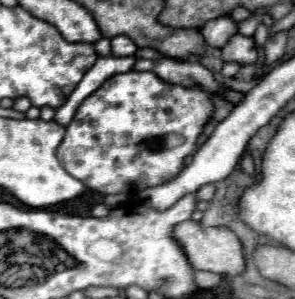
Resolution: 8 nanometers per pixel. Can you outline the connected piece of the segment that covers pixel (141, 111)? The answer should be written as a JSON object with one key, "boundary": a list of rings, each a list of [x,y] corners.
{"boundary":[[[124,72],[108,78],[94,94],[90,94],[76,116],[66,126],[64,140],[60,142],[56,156],[64,170],[80,180],[86,188],[98,194],[128,194],[150,186],[168,182],[182,170],[184,158],[196,148],[196,140],[202,134],[206,122],[212,116],[210,94],[200,88],[182,88],[160,80],[152,72]]]}

